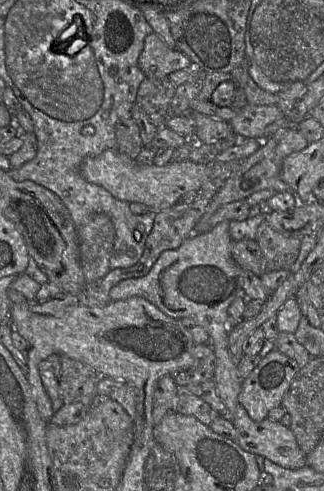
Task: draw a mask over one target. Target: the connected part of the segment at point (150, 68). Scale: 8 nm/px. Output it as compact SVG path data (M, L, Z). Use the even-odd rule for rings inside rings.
M155 32L146 36L138 66L149 79L164 79L172 72L194 67L186 55L170 49Z

